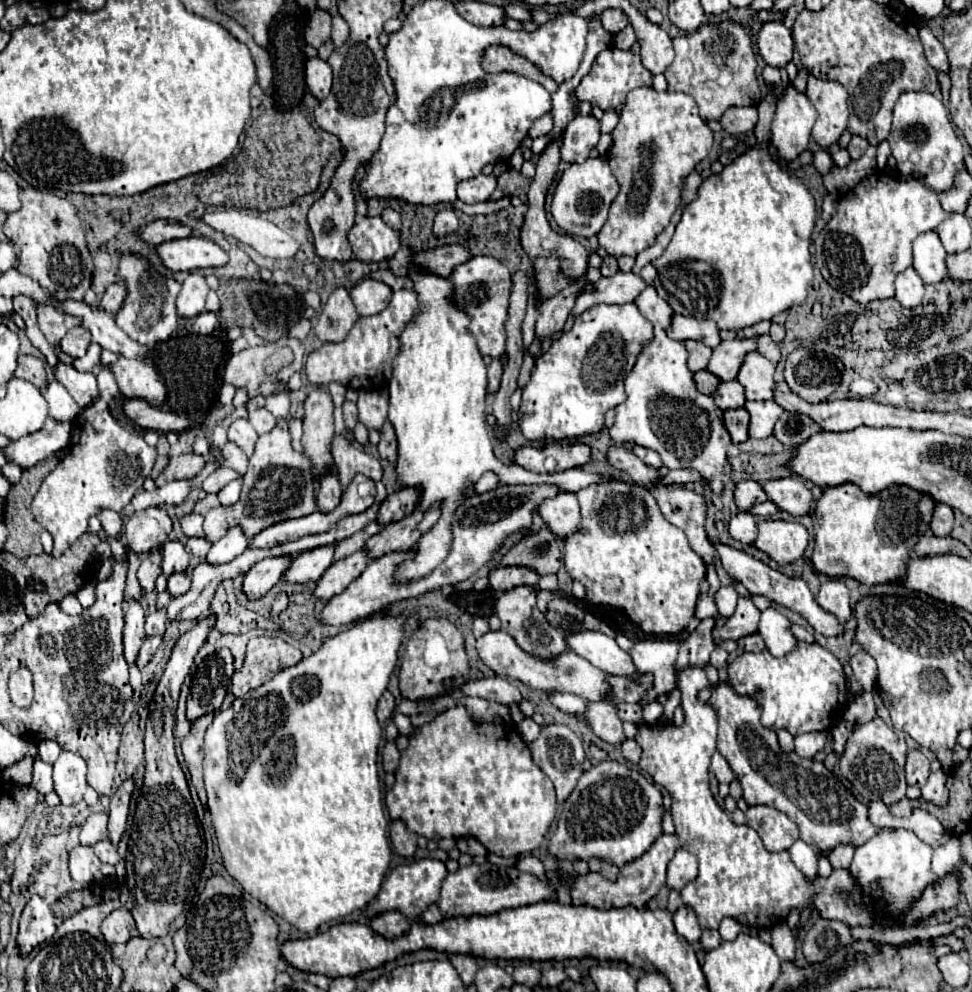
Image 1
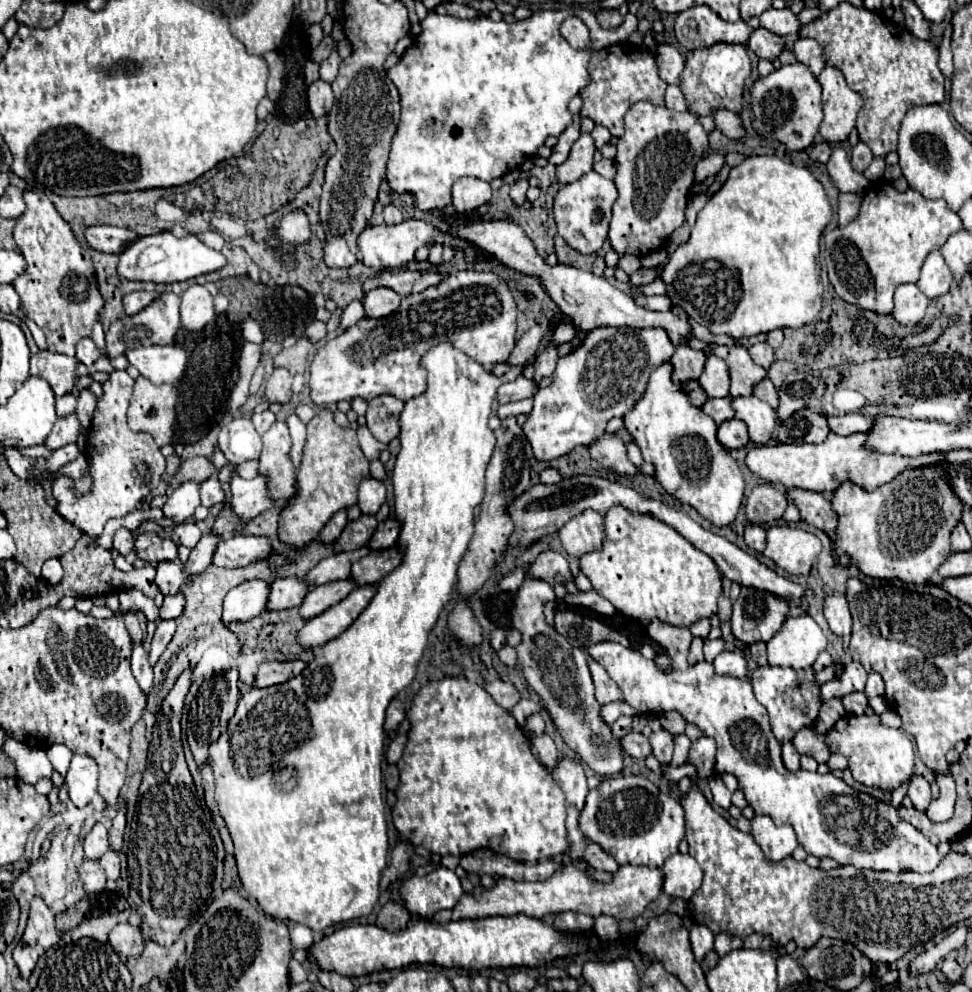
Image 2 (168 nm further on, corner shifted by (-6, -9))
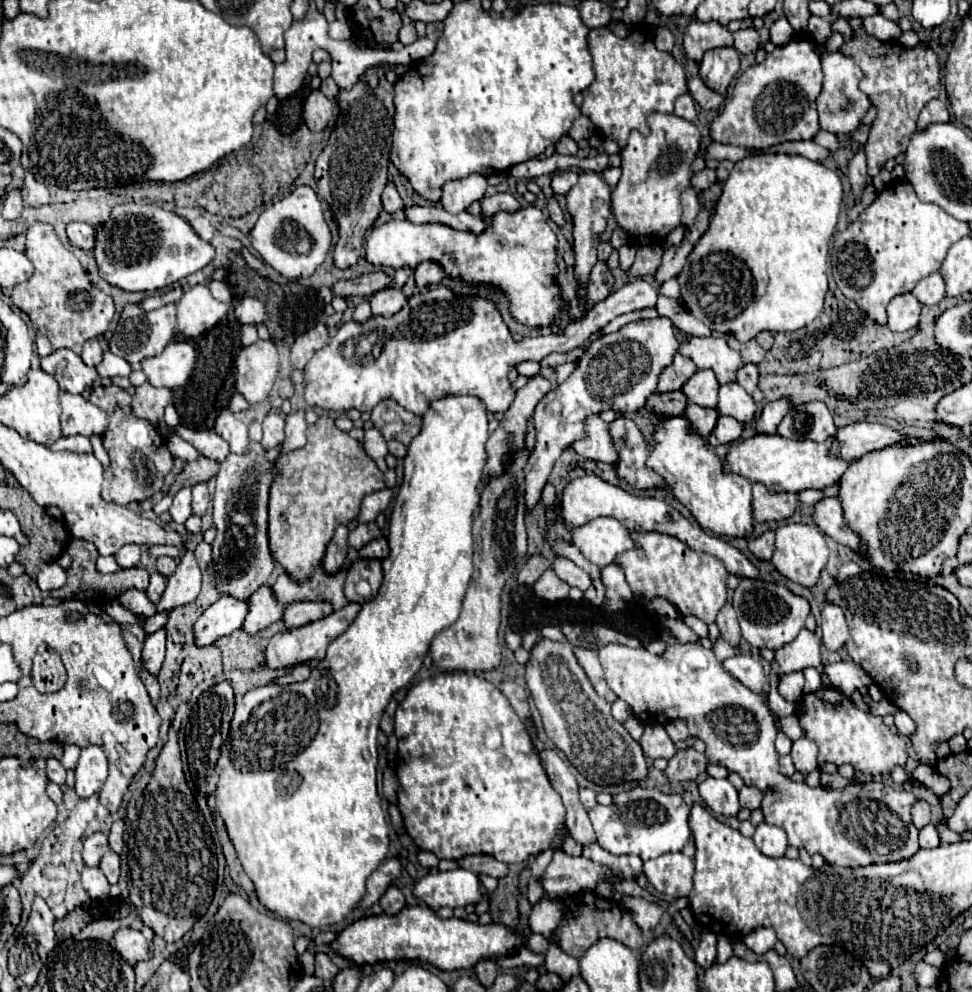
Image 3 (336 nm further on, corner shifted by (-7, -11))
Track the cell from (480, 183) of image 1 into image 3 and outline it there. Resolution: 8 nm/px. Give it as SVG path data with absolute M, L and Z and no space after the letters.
M473 173L457 181L447 181L443 185L441 205L449 213L461 213L473 201L479 201L485 195L485 189L487 189L487 179L481 177L479 173Z

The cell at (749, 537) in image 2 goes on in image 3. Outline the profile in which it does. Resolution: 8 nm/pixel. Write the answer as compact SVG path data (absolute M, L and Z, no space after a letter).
M765 531L763 535L749 539L749 551L761 559L761 561L769 561L773 551L775 551L775 541L773 541L773 531Z

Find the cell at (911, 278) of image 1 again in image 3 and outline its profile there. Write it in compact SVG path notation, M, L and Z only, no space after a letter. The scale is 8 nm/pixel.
M911 293L897 295L887 305L887 317L889 317L887 327L893 331L913 329L917 327L919 313L921 313L921 303Z

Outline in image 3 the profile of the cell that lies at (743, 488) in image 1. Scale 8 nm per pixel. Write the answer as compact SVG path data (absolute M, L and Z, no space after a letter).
M753 483L753 517L757 523L783 521L799 505L797 493L769 493L765 485Z

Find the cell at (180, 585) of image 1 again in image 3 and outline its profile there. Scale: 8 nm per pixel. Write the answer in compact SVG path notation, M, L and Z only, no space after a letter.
M167 611L165 613L155 613L153 617L149 617L149 619L145 619L145 623L143 623L143 631L147 633L147 635L151 635L151 633L155 633L155 631L159 631L159 629L163 629L165 627L165 623L167 623Z

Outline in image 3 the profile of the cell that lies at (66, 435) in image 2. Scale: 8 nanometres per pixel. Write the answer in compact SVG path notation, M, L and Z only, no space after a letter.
M61 391L61 429L63 435L103 435L107 429L107 413L83 395Z

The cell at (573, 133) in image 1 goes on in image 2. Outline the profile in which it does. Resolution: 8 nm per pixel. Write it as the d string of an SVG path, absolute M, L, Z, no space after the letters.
M582 133L578 141L572 145L572 151L568 159L556 167L556 177L560 183L572 183L580 179L584 173L588 173L594 165L594 137L590 133Z

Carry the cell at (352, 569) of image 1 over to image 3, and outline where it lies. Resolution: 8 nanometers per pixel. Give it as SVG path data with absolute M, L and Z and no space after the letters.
M297 601L297 603L289 603L285 607L283 613L283 621L287 629L295 629L313 621L319 621L323 617L327 617L333 611L331 603L327 601Z

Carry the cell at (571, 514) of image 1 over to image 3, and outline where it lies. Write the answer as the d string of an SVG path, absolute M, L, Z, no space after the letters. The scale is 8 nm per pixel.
M599 517L571 531L571 541L581 553L601 569L617 559L617 555L635 547L631 531L615 517Z

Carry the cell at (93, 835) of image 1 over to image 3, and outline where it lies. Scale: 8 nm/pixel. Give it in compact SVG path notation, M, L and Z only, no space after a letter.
M93 833L83 841L83 861L89 867L97 867L101 857L109 851L107 835L105 833Z

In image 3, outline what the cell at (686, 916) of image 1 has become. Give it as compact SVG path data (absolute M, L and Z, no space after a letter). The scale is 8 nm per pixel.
M705 931L701 935L701 941L699 941L697 951L695 951L695 963L701 969L707 969L715 963L715 957L717 957L717 937L713 933Z

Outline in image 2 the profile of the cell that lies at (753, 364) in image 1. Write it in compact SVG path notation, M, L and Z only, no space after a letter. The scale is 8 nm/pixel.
M712 345L712 355L722 357L730 365L730 395L736 397L752 397L752 387L760 383L760 379L768 377L768 371L752 361L746 347L722 347Z

